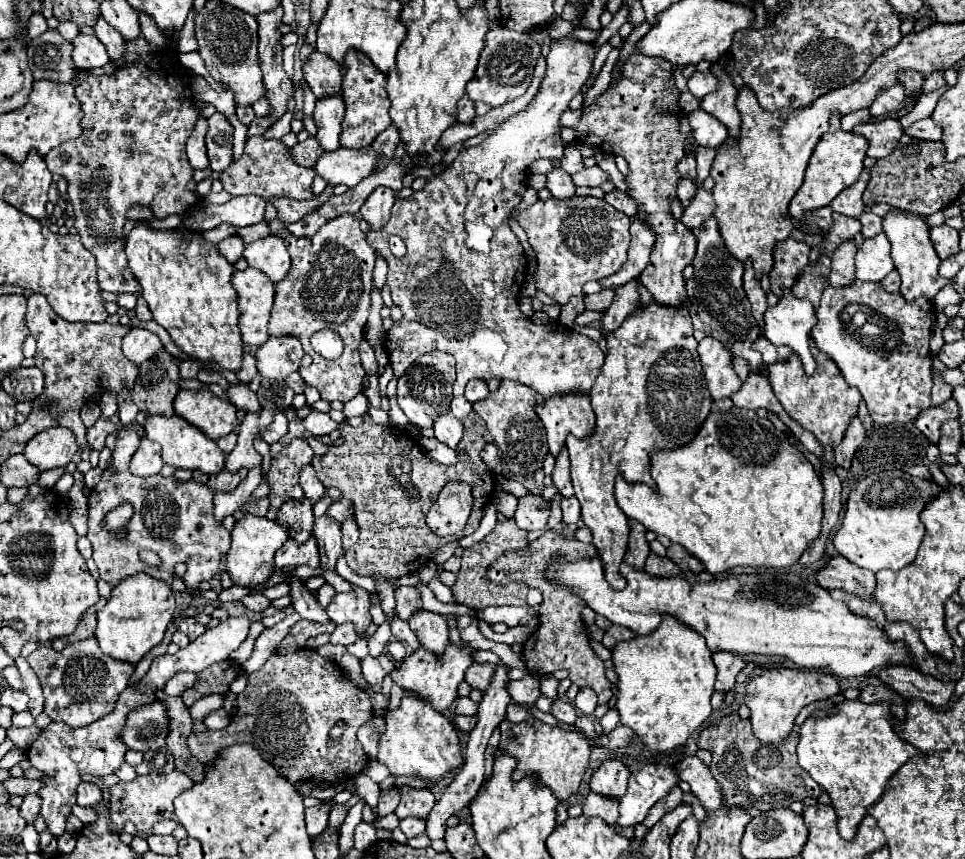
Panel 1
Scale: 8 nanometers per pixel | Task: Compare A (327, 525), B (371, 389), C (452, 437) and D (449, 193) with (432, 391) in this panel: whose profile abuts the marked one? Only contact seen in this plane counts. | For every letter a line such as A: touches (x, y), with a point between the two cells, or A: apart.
A: apart
B: apart
C: touches (439, 415)
D: touches (438, 351)

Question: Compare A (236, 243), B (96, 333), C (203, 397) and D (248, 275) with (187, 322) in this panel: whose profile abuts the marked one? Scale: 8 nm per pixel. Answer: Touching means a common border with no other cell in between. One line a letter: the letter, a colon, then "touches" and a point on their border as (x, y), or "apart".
A: touches (223, 256)
B: apart
C: apart
D: touches (237, 310)

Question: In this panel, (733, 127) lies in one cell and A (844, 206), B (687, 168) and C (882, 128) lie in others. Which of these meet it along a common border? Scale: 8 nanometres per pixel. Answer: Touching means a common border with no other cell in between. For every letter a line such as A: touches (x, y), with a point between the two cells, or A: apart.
A: apart
B: apart
C: apart

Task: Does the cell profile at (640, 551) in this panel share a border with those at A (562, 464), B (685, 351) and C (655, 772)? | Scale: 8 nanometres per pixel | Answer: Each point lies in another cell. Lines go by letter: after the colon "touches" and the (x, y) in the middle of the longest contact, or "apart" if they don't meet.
A: apart
B: touches (628, 540)
C: apart

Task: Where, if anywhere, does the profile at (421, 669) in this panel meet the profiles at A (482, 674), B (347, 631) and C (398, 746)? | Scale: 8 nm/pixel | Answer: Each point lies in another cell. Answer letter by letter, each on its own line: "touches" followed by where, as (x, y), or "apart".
A: touches (466, 670)
B: apart
C: touches (429, 704)

